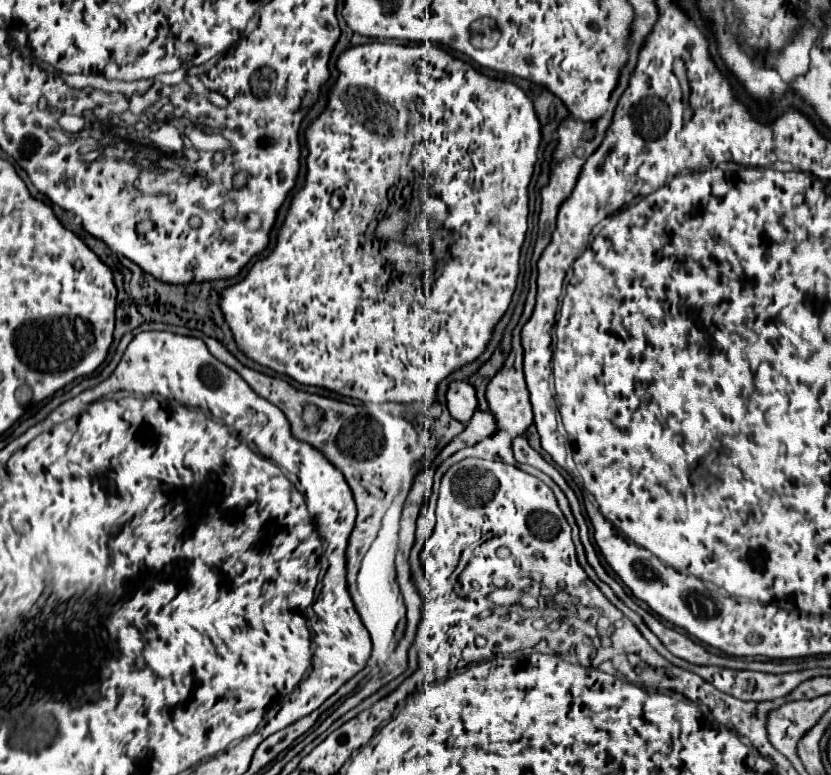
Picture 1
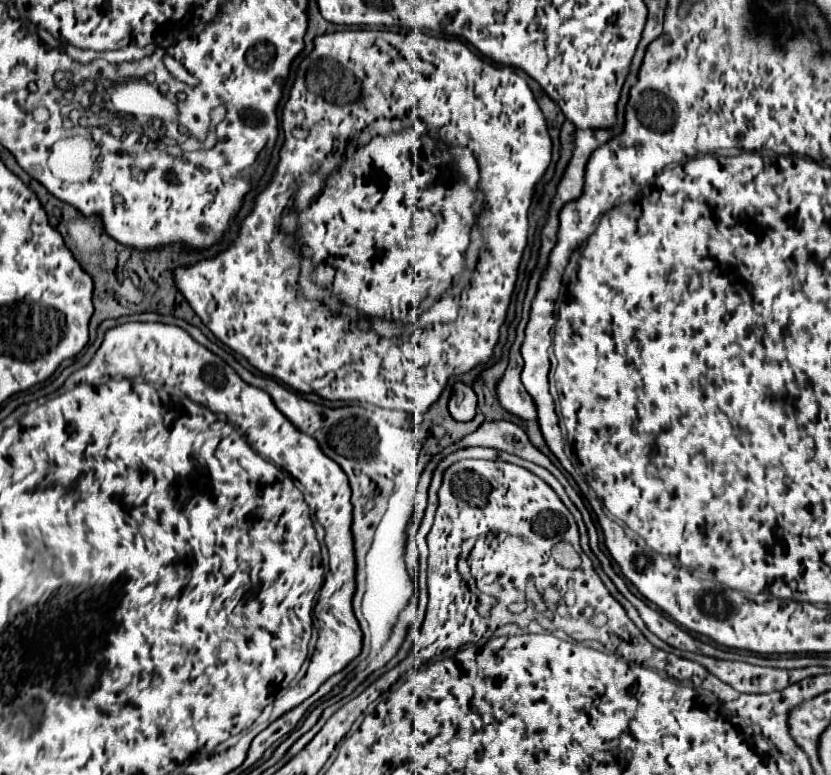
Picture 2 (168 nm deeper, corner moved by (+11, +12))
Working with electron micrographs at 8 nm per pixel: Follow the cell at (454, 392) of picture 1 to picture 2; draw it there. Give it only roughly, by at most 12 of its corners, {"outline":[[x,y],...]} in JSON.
{"outline":[[455,384],[449,412],[469,422],[477,412],[477,396],[465,384]]}

